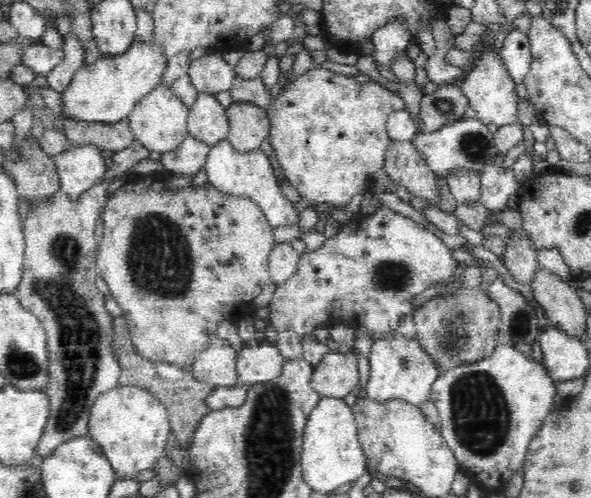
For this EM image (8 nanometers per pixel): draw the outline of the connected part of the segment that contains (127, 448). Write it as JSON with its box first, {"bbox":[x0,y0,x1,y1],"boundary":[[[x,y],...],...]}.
{"bbox":[88,387,171,480],"boundary":[[[116,387],[101,393],[90,410],[88,434],[100,445],[116,474],[117,480],[133,479],[144,469],[152,469],[164,454],[168,434],[171,430],[170,413],[152,392],[138,387]]]}

